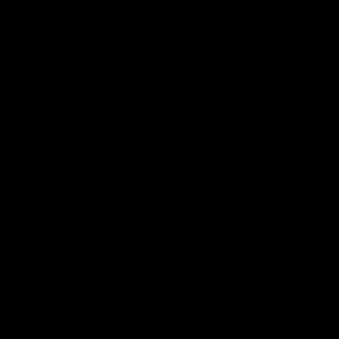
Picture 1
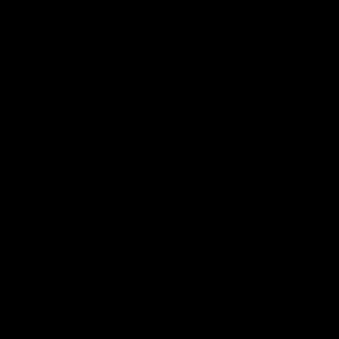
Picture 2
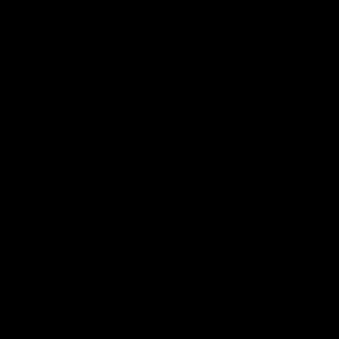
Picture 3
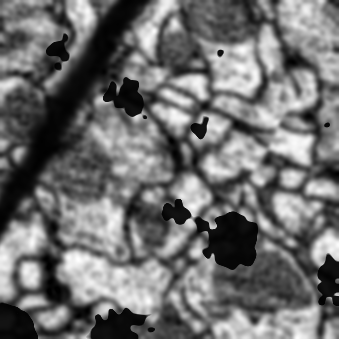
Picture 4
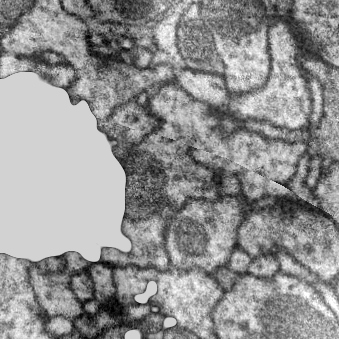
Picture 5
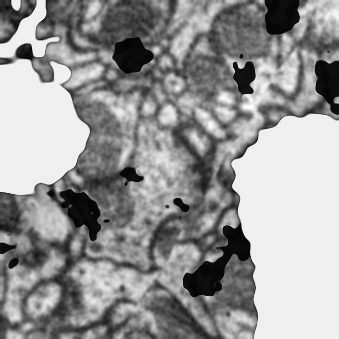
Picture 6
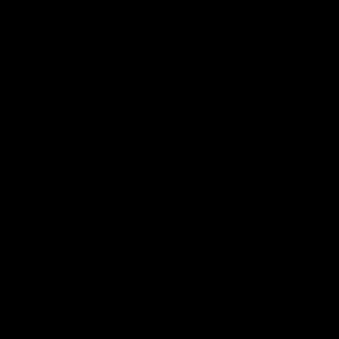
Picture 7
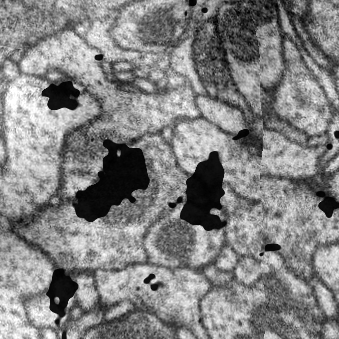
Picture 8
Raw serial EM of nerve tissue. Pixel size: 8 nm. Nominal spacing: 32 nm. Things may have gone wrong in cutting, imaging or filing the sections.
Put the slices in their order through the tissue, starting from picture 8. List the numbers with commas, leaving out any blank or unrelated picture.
8, 5, 4, 6

